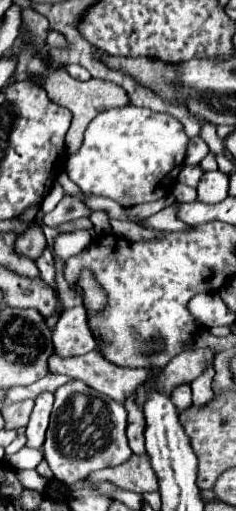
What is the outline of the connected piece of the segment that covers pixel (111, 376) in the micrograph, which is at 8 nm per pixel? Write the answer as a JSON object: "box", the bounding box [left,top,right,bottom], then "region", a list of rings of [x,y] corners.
{"box":[48,351,150,403],"region":[[[90,351],[80,357],[52,355],[48,361],[48,369],[52,373],[80,379],[86,385],[90,385],[92,389],[96,389],[120,403],[128,395],[132,395],[138,389],[138,385],[142,385],[150,375],[146,369],[118,367],[118,365],[106,361],[98,351]]]}

